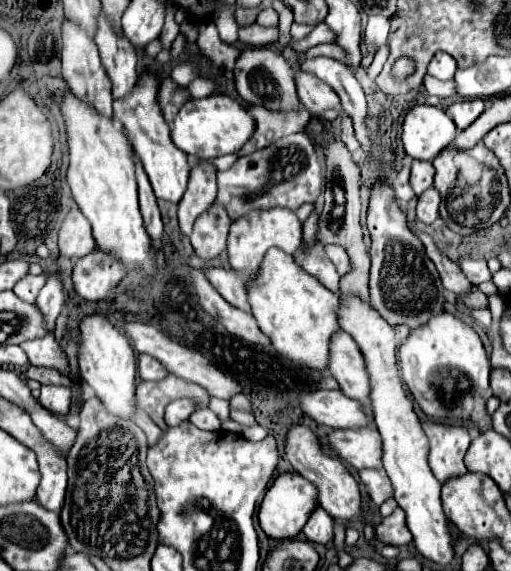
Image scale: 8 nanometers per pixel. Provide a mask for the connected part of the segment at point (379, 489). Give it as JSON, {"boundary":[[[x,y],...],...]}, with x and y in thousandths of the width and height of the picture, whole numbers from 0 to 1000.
{"boundary":[[[714,820],[703,823],[703,837],[718,855],[722,872],[730,876],[734,886],[746,886],[757,872],[769,869],[769,855],[761,848],[761,837],[750,820]]]}

